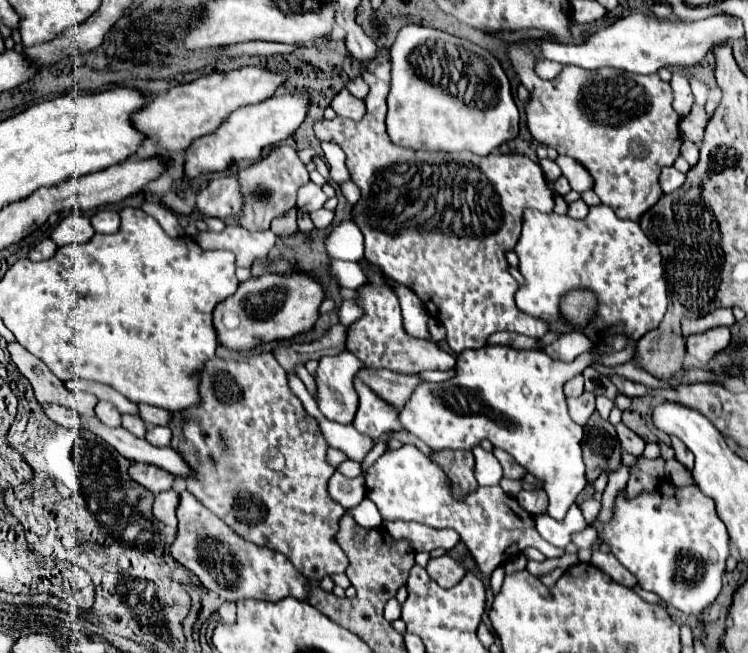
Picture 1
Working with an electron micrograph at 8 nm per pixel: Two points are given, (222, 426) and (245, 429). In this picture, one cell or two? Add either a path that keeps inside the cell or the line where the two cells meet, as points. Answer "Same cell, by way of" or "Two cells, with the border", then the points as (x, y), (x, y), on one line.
Same cell, by way of (233, 427)

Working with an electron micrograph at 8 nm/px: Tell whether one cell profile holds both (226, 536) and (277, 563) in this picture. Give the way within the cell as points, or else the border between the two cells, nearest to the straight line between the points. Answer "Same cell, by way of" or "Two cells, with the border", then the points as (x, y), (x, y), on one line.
Same cell, by way of (276, 564)

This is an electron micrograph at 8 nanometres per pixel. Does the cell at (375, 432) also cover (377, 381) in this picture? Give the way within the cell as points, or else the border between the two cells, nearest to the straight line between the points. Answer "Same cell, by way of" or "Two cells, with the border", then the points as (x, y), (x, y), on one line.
Two cells, with the border (355, 378), (358, 378), (364, 385), (367, 385), (380, 399), (383, 399), (386, 403), (399, 410)

